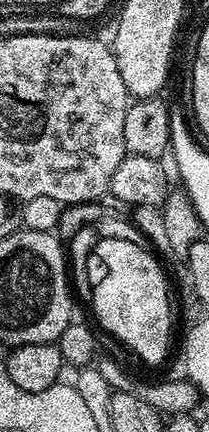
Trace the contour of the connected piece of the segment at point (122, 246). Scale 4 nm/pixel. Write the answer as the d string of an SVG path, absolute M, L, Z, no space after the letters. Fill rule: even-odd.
M98 237L95 258L105 265L105 275L98 282L96 279L91 303L98 324L115 341L122 342L139 361L157 366L169 354L173 310L169 307L169 282L157 263L158 255L144 248L129 238Z

